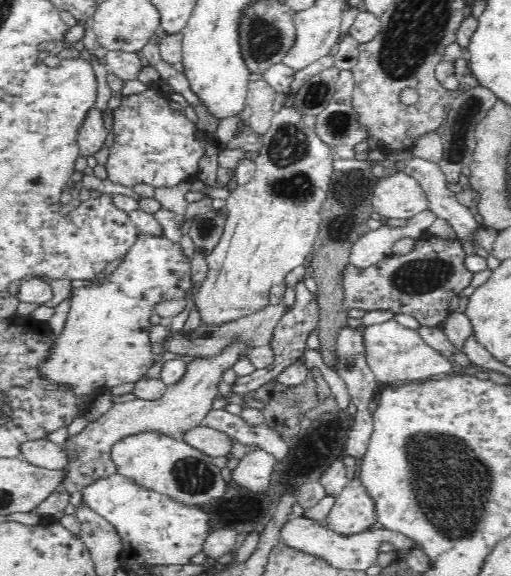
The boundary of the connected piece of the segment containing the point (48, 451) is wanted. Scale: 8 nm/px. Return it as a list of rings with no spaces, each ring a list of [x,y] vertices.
[[[45,438],[25,441],[18,446],[18,453],[31,465],[59,470],[64,465],[64,454],[58,446]]]

